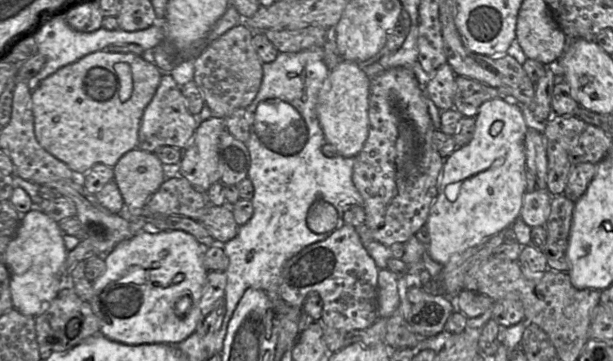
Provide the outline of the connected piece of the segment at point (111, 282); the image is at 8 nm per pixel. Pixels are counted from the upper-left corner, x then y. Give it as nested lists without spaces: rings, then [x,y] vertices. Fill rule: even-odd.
[[[144,229],[134,237],[122,241],[104,255],[105,271],[92,282],[93,296],[89,302],[99,322],[99,330],[108,339],[126,345],[177,345],[197,330],[201,321],[199,307],[208,271],[203,264],[204,247],[185,231]],[[189,296],[192,306],[184,318],[175,313],[177,301]]]

